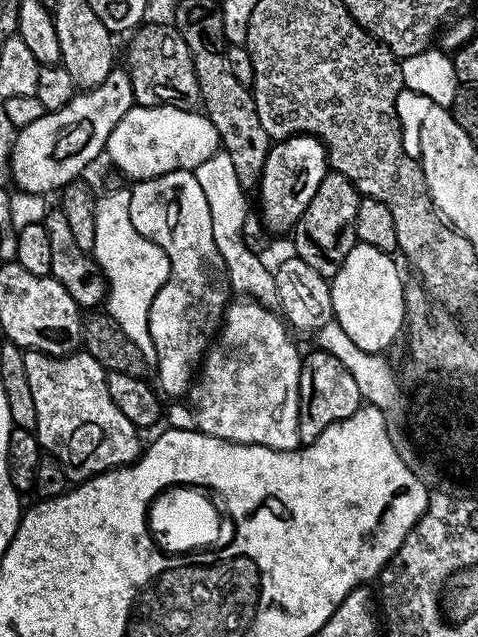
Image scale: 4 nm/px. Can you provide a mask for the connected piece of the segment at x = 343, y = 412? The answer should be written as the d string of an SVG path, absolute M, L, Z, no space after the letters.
M319 348L313 354L305 353L300 363L300 411L298 412L298 432L301 443L313 442L330 424L354 416L362 404L358 385L346 370L346 365L335 359L330 352Z

